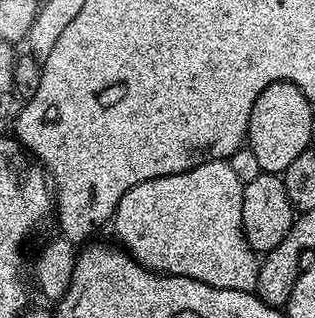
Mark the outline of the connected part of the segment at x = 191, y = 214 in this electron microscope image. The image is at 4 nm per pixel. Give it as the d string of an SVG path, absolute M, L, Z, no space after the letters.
M216 159L212 162L201 163L191 170L182 171L179 174L169 174L168 177L150 178L133 186L124 197L120 199L117 209L114 211L112 228L114 227L118 237L117 242L142 266L156 271L159 274L186 276L189 279L198 280L201 283L212 285L214 288L226 288L233 291L253 292L258 286L259 258L247 243L243 231L243 189L245 184L240 181L232 170L229 160Z

